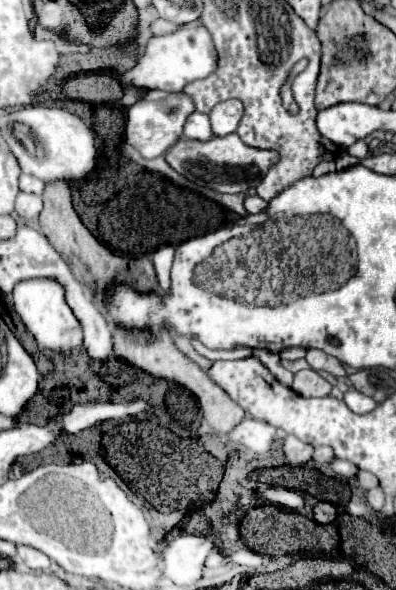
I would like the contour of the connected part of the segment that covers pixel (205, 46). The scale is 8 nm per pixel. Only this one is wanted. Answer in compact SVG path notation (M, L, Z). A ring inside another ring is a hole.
M201 20L181 26L175 34L153 36L143 54L139 54L135 68L127 70L121 76L121 82L135 84L139 88L155 88L155 90L183 90L189 82L207 78L217 70L217 50L213 48L213 40Z

